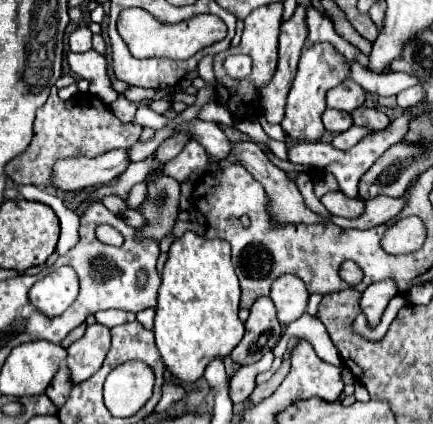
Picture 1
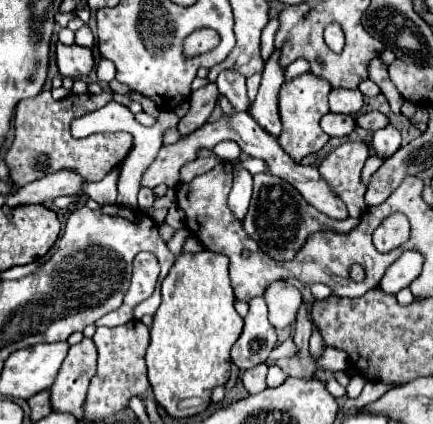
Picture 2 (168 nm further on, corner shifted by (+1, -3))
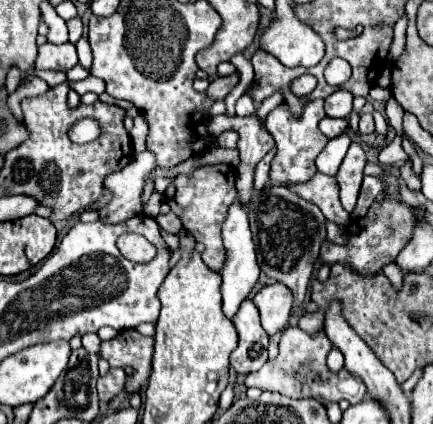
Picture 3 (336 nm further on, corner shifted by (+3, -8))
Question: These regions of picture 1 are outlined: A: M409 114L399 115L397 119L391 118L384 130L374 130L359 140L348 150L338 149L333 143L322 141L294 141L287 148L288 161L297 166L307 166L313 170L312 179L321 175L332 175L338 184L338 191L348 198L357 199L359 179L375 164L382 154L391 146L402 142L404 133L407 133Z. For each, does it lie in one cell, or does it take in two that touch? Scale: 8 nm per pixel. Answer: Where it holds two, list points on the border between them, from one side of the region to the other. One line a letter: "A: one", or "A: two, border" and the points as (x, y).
A: one

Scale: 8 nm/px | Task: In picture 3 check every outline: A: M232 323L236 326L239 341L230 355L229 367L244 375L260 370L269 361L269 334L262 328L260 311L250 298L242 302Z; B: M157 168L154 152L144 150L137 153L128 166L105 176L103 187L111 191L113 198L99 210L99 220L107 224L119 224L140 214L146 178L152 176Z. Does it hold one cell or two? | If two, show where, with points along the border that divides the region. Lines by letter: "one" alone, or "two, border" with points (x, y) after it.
A: one
B: one

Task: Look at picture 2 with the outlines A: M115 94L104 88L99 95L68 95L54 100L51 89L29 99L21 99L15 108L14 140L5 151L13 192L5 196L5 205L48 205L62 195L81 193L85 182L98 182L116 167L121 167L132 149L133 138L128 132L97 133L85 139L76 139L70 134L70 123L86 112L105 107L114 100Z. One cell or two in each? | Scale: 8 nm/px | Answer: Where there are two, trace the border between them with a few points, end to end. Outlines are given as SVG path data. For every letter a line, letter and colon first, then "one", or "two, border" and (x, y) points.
A: two, border (84, 182), (72, 170), (63, 169), (13, 189)

